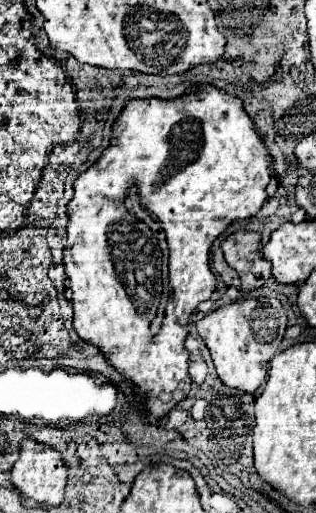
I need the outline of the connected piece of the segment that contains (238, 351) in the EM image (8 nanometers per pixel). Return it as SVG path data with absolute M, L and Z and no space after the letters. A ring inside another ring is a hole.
M240 299L204 315L196 323L198 335L204 339L220 381L240 393L254 395L268 377L268 363L278 353L286 331L286 311L278 299Z

